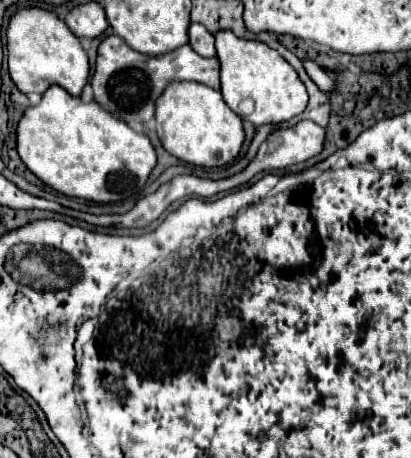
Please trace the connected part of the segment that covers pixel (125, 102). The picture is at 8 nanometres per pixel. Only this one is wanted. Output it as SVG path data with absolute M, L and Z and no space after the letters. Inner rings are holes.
M115 33L107 35L99 49L97 49L97 61L95 61L95 73L91 77L91 87L93 87L93 97L103 109L113 113L115 117L123 119L125 123L129 121L141 121L149 123L155 113L155 101L163 93L169 81L199 81L211 89L219 89L219 61L215 57L207 59L197 55L189 43L181 45L179 49L171 53L163 53L161 57L147 57L143 53L137 53L131 49L121 37Z

